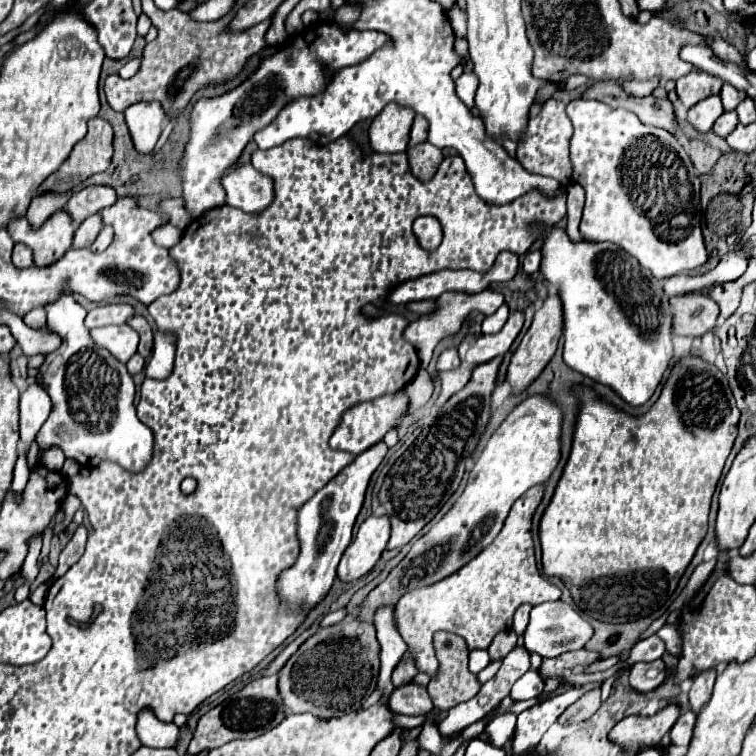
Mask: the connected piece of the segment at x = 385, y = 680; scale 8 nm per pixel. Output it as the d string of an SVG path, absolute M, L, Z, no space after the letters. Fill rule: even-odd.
M380 606L375 613L376 637L381 647L379 685L383 687L383 699L389 699L393 691L391 675L399 663L407 645L398 633L394 623L395 606Z

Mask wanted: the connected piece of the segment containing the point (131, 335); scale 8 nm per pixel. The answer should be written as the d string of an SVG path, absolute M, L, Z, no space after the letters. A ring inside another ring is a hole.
M129 325L93 329L91 335L93 335L97 345L105 347L107 351L111 351L111 355L117 357L121 363L127 363L131 359L131 355L137 353L139 335Z

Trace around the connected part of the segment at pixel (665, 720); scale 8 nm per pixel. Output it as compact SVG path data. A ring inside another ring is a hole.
M677 705L665 707L653 717L625 717L611 729L609 741L619 745L625 753L637 755L643 749L657 747L665 733L669 733L677 717L679 717Z

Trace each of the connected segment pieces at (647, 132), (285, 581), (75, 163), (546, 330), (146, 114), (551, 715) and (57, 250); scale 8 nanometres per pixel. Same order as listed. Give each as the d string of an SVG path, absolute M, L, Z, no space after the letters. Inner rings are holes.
M571 101L567 105L567 115L575 129L571 137L571 181L585 189L585 207L579 227L583 237L619 245L657 279L667 279L705 265L709 253L701 233L699 177L679 141L665 129L643 125L635 113L627 109L613 109L601 101Z
M377 443L371 449L363 451L361 455L357 455L357 459L349 467L345 467L337 477L333 477L319 493L315 493L299 509L297 533L301 541L301 553L297 563L291 569L285 569L277 581L279 595L289 609L295 609L295 607L313 609L329 593L339 559L343 551L347 549L347 545L351 543L353 525L363 507L369 479L375 473L375 469L381 465L385 453L387 453L385 443Z
M93 117L87 123L89 131L87 135L73 147L69 159L61 165L59 171L55 171L51 177L47 177L47 181L43 181L43 185L39 187L37 193L65 193L65 191L73 191L79 183L83 183L87 177L101 173L109 167L111 157L113 157L113 129L109 125L109 121L101 119L101 117Z
M555 293L555 295L549 295L545 299L543 307L535 313L535 319L533 319L529 331L525 333L519 349L515 351L515 355L511 359L511 365L509 365L509 371L507 371L507 381L511 383L515 393L523 391L545 369L549 359L555 355L561 333L563 333L563 309L559 305L559 295Z
M139 101L125 111L125 121L139 153L151 153L159 135L165 113L157 101Z
M593 681L593 683L585 683L581 687L569 689L565 693L561 693L559 697L553 697L549 701L543 701L531 709L525 709L523 713L519 713L517 719L517 729L515 729L515 739L513 739L513 751L515 753L523 753L527 749L531 749L533 745L537 747L541 737L545 735L545 731L557 721L557 717L569 707L573 705L581 695L585 695L591 689L599 689L603 681Z
M57 211L41 229L31 229L27 219L21 217L11 221L7 231L13 241L21 241L31 247L33 265L51 265L51 261L59 261L59 257L71 249L75 225L67 213Z

